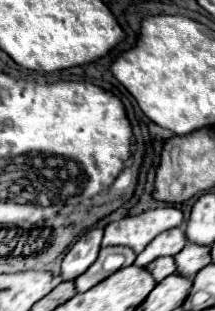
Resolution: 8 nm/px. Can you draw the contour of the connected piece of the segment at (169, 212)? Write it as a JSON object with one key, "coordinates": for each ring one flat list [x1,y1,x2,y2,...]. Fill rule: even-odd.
{"coordinates":[[157,207,133,217,123,217,105,227,103,247,107,245,127,245,135,253,141,253,159,233,173,229,183,223,183,213,177,207]]}

